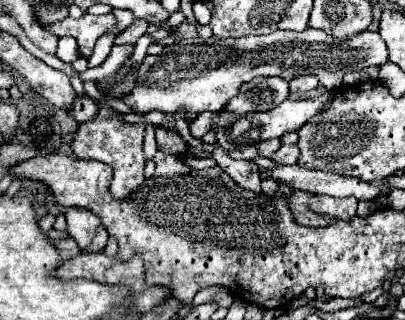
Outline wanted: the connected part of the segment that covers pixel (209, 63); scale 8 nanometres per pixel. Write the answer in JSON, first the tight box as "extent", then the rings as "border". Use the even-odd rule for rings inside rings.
{"extent":[123,28,389,114],"border":[[[307,28],[303,32],[275,30],[267,36],[243,36],[219,40],[211,38],[183,38],[163,48],[161,56],[147,56],[137,70],[137,84],[123,102],[141,114],[159,110],[175,114],[181,108],[195,108],[195,112],[217,112],[223,108],[241,88],[243,82],[255,76],[281,76],[293,80],[295,76],[315,74],[327,90],[341,86],[341,78],[349,70],[363,70],[369,66],[383,66],[389,60],[387,46],[379,32],[361,32],[351,38],[335,38],[323,30]],[[171,52],[197,52],[197,64],[177,60]]]}

